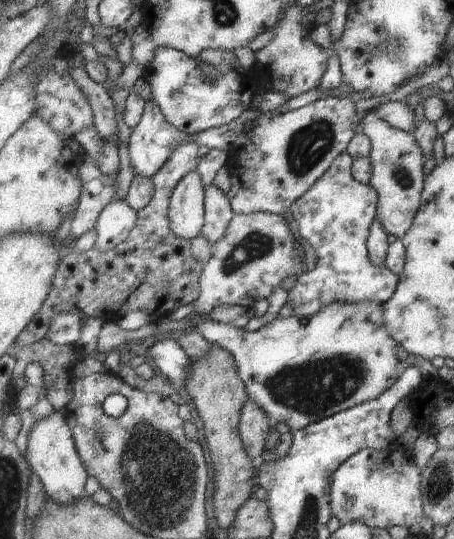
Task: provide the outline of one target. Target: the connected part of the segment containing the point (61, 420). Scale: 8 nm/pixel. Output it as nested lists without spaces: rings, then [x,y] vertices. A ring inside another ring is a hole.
[[[54,412],[50,417],[38,422],[30,432],[29,452],[26,457],[32,471],[43,483],[47,495],[61,506],[72,506],[86,497],[87,469],[77,450],[72,428],[67,423],[64,412]]]

